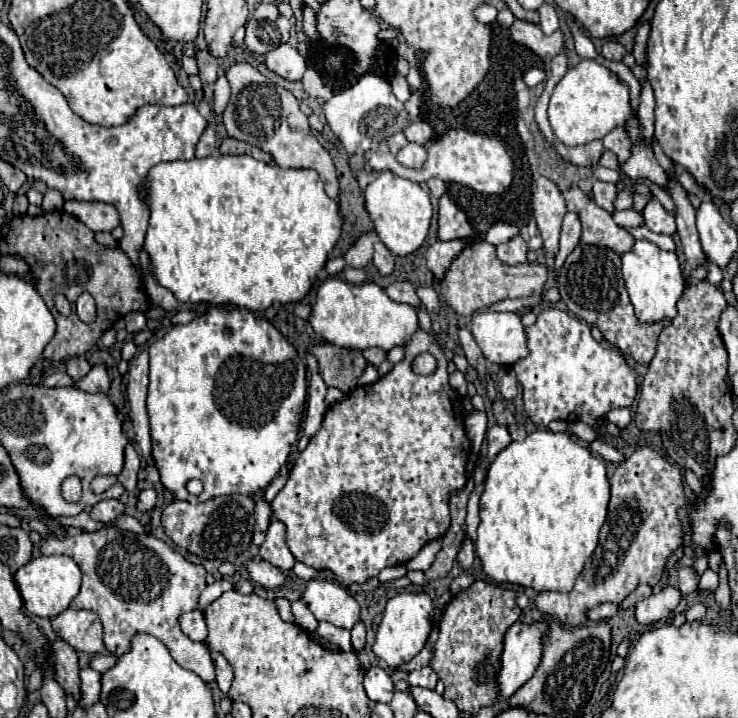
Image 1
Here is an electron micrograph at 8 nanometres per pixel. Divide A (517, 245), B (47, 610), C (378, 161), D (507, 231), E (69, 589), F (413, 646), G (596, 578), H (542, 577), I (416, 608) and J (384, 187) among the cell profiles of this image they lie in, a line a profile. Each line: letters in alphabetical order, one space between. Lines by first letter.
A
B E
C
D
F I
G
H
J

